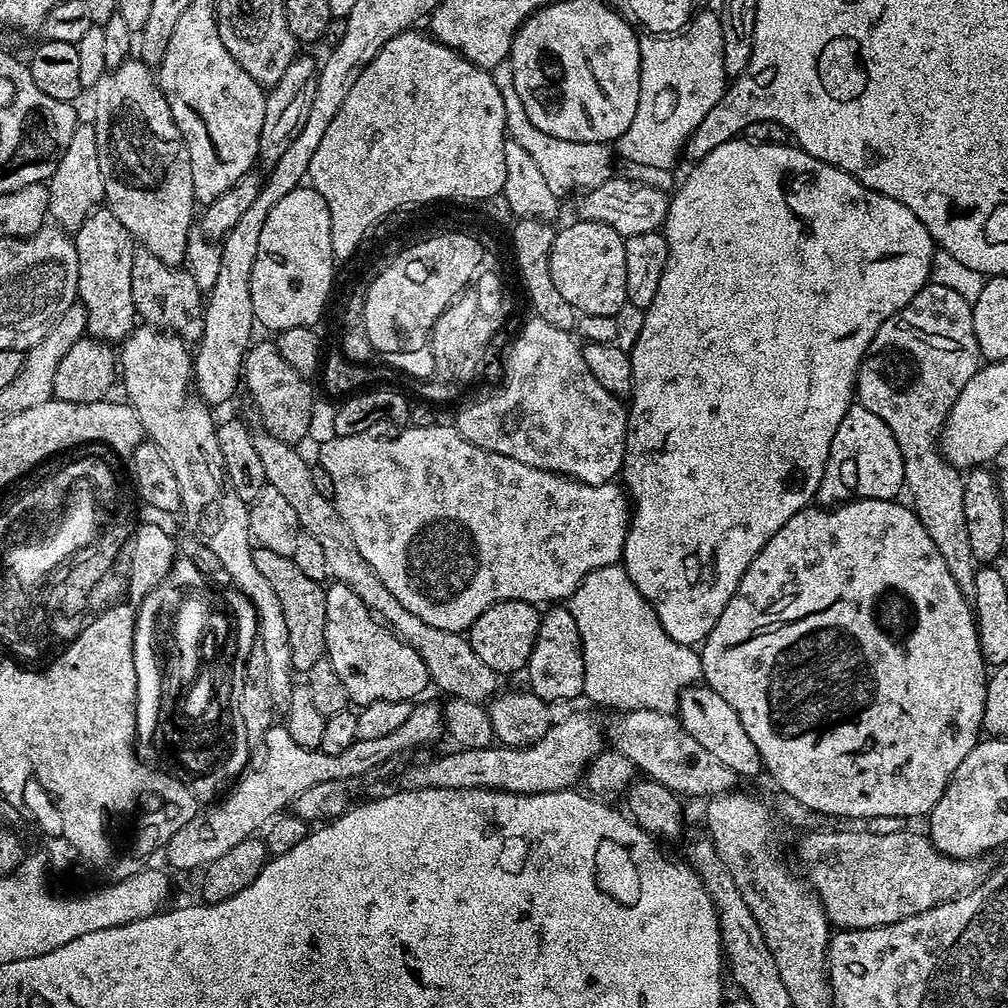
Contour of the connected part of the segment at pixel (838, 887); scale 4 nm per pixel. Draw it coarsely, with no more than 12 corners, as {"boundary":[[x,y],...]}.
{"boundary":[[920,832],[800,840],[837,929],[877,928],[974,891],[987,859]]}

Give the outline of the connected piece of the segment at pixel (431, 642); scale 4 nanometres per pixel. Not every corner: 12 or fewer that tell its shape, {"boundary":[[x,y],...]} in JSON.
{"boundary":[[260,430],[267,487],[350,586],[426,662],[449,697],[484,704],[501,673],[467,635],[410,614],[362,558],[335,503],[293,445]]}

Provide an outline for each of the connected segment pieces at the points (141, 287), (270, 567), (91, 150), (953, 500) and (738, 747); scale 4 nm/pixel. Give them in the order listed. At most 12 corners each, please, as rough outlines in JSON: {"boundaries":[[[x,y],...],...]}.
{"boundaries":[[[137,251],[130,294],[145,325],[185,342],[206,300],[183,267]],[[253,547],[306,674],[326,656],[326,588],[292,557]],[[77,123],[46,182],[49,217],[75,234],[104,200],[98,139]],[[929,282],[882,326],[855,391],[969,602],[964,476],[940,453],[981,366],[972,306]],[[680,694],[680,724],[737,777],[761,775],[758,746],[726,698]]]}

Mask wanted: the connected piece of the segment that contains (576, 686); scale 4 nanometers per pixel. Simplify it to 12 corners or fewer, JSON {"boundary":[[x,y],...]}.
{"boundary":[[540,617],[527,687],[549,702],[584,696],[578,622]]}

